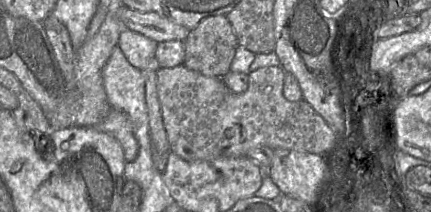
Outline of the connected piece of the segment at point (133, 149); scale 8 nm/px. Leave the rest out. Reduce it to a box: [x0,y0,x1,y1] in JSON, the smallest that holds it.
[95,109,139,162]

